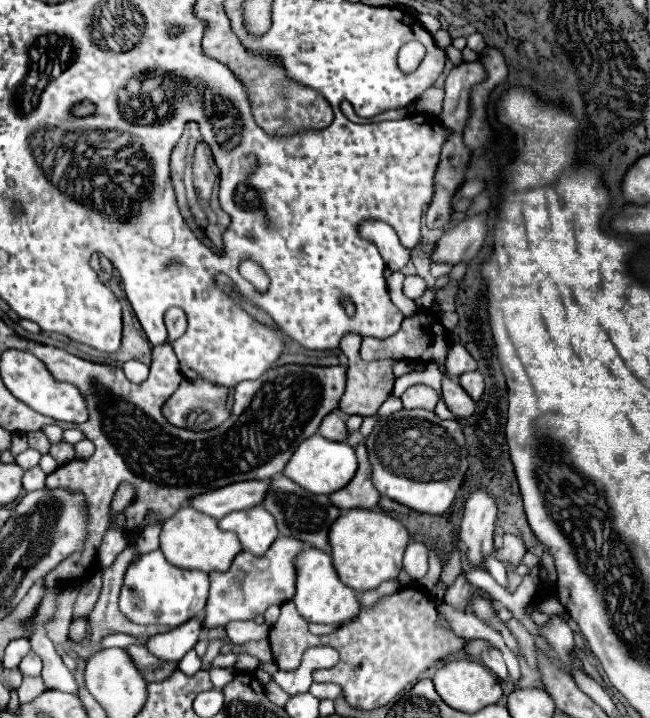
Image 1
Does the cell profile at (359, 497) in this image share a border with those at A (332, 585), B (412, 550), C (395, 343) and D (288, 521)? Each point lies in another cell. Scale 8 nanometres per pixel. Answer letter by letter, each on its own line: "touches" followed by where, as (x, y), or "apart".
A: apart
B: apart
C: apart
D: touches (334, 503)

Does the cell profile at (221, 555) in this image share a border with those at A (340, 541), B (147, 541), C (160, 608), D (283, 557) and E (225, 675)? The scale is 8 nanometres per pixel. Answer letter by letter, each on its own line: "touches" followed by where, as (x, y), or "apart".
A: apart
B: touches (159, 535)
C: touches (180, 566)
D: touches (229, 567)
E: apart

